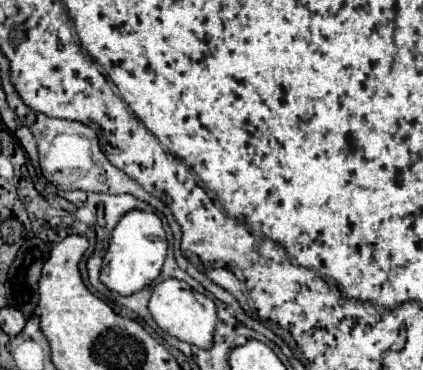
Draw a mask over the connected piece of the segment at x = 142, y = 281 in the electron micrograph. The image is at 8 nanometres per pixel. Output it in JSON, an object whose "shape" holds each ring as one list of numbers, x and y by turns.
{"shape":[[128,210,124,214,110,238,108,250,104,254,102,270,100,270,100,282,116,292,116,294,134,294,142,290,146,284,150,284,158,274,166,258,166,232,162,228,160,218,154,212,144,212,144,210]]}

